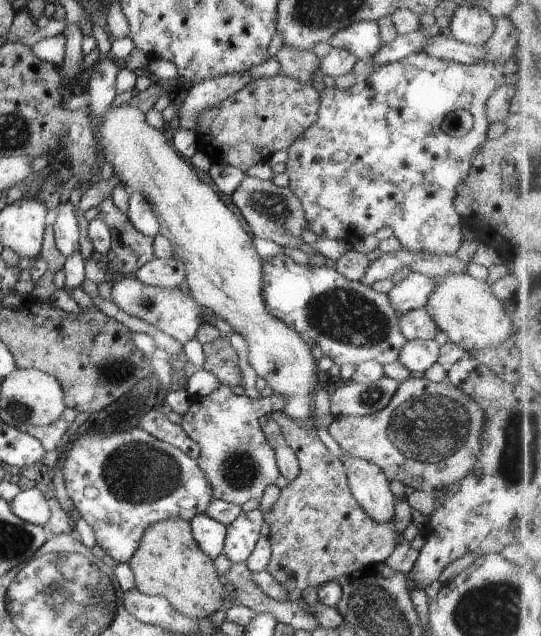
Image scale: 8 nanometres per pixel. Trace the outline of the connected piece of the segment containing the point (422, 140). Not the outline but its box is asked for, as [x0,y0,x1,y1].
[286,17,524,254]

